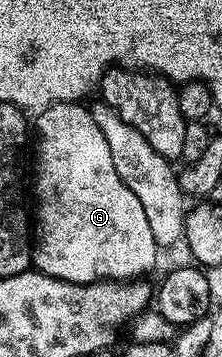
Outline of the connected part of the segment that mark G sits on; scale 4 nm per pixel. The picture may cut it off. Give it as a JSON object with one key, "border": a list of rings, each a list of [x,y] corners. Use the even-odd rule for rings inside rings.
{"border":[[[84,103],[53,104],[49,108],[40,109],[37,120],[37,200],[41,205],[35,208],[35,239],[31,244],[31,264],[34,269],[47,274],[56,280],[63,282],[75,282],[76,284],[90,284],[96,280],[136,280],[144,277],[157,264],[159,247],[153,234],[151,223],[147,222],[146,211],[135,194],[123,184],[111,162],[111,151],[106,138],[103,138],[103,130],[95,124],[90,109]]]}

